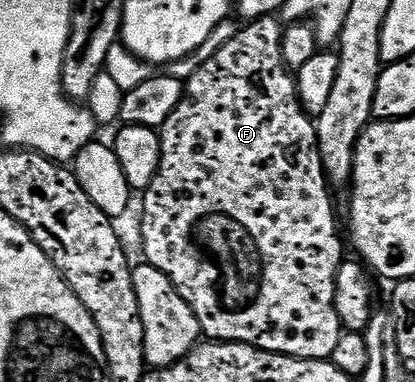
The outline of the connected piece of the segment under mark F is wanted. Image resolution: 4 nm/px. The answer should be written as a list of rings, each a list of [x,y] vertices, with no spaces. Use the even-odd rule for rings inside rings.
[[[278,16],[258,17],[255,21],[248,21],[240,28],[237,35],[233,35],[233,39],[229,39],[229,43],[225,43],[225,47],[221,47],[219,51],[208,62],[206,62],[193,76],[186,80],[184,88],[184,96],[181,103],[178,104],[173,111],[173,115],[166,120],[161,126],[159,134],[163,143],[163,153],[161,159],[161,167],[153,183],[147,190],[143,201],[143,253],[146,264],[157,267],[165,276],[171,278],[172,283],[177,287],[177,291],[183,294],[183,298],[191,304],[191,310],[197,315],[200,330],[204,334],[207,333],[212,342],[216,341],[235,341],[238,345],[252,345],[258,349],[264,349],[270,353],[280,353],[286,357],[300,357],[306,361],[325,361],[331,358],[333,351],[337,351],[337,343],[341,343],[344,335],[343,324],[337,315],[337,307],[335,306],[335,280],[337,279],[337,271],[343,265],[345,254],[343,254],[343,241],[339,238],[339,225],[335,222],[335,205],[331,202],[333,190],[327,179],[327,172],[323,166],[321,159],[321,151],[319,150],[319,132],[316,122],[310,117],[303,104],[299,99],[299,89],[297,77],[283,58],[283,35],[285,25]]]

